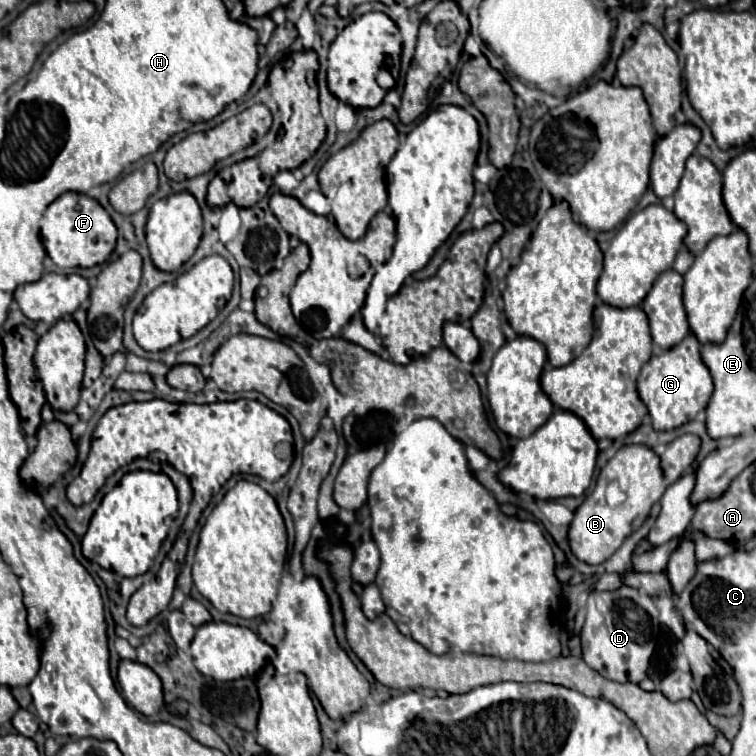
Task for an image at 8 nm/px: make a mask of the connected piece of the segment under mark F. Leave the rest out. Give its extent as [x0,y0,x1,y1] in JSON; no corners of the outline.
[41,193,117,267]

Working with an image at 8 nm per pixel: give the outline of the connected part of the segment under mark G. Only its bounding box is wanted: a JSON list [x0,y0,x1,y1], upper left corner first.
[637,326,714,431]

